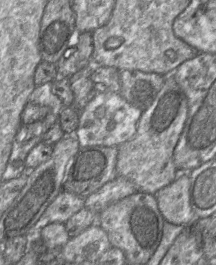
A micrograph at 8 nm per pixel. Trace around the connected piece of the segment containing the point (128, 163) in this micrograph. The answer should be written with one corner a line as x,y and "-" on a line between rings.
172,75
165,76
164,84
152,104
142,111
135,136
118,147
116,171
117,175
135,184
138,191
155,195
161,188
172,183
185,174
180,172
173,161
173,152
183,131
188,115
186,96

